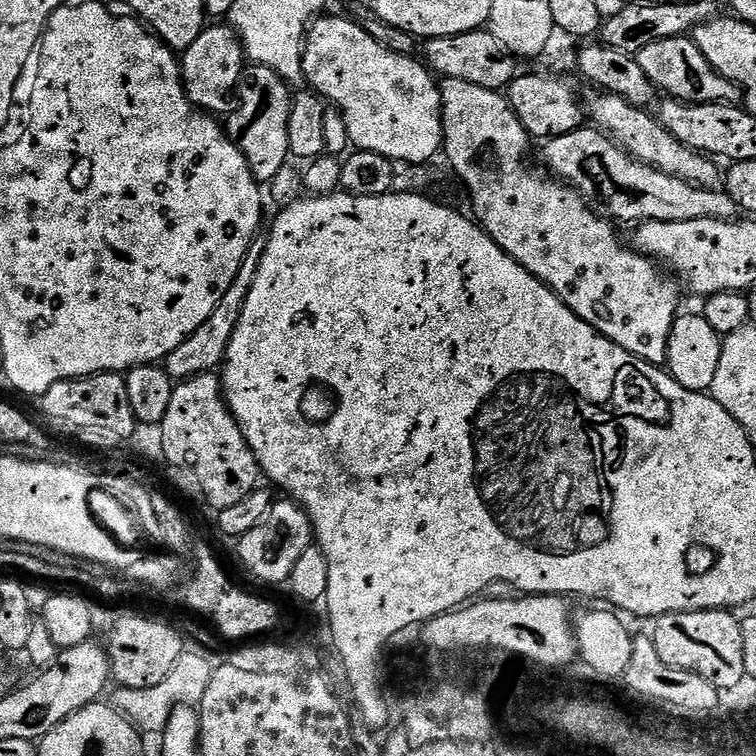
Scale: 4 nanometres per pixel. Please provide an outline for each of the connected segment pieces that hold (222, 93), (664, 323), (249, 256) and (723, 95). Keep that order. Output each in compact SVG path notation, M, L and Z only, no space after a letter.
M216 22L205 27L194 46L183 49L182 75L184 88L188 92L190 102L201 112L209 114L228 114L233 111L234 97L241 87L246 67L244 43L241 42L236 29L224 22Z
M445 79L440 84L440 97L444 111L442 152L448 155L453 170L468 187L472 195L472 208L476 211L474 216L480 227L490 238L494 238L498 247L510 254L510 258L538 277L567 308L574 310L578 318L594 326L594 330L639 360L663 365L668 358L670 330L681 311L681 281L672 274L663 276L657 261L643 252L637 252L635 247L628 245L627 248L616 233L617 225L599 211L593 210L576 189L553 178L543 167L535 168L528 161L530 137L509 106L507 95L474 86L470 82Z
M252 243L238 270L238 278L230 286L230 290L226 290L226 294L222 294L222 302L218 302L214 314L210 314L210 318L206 318L206 322L202 326L198 326L198 330L194 330L194 334L190 334L190 338L186 338L186 342L182 342L182 346L178 346L178 350L174 350L168 355L166 371L173 381L189 380L195 376L201 376L203 372L216 372L223 365L230 340L234 338L234 332L238 330L238 320L242 318L242 308L246 306L246 296L250 294L250 286L254 286L254 276L258 274L264 247L263 243Z
M666 38L662 42L650 42L646 50L635 53L635 60L642 70L656 83L657 89L664 88L669 97L682 100L686 104L702 104L705 102L732 102L737 99L738 89L726 78L718 75L706 62L702 50L690 38Z

